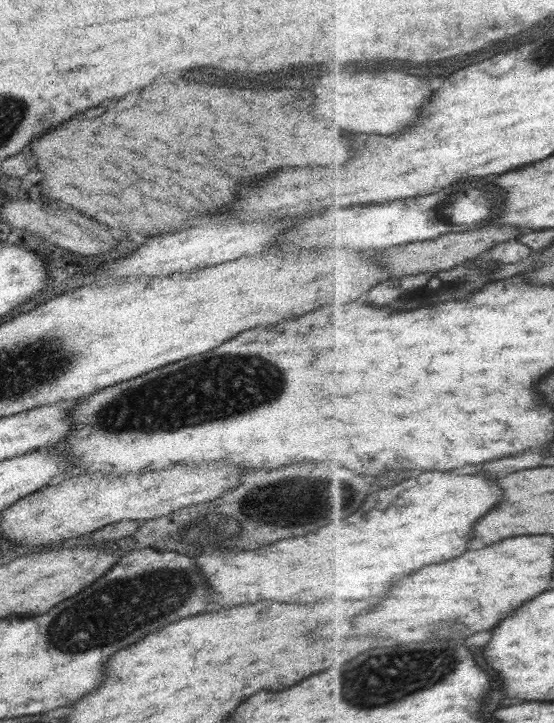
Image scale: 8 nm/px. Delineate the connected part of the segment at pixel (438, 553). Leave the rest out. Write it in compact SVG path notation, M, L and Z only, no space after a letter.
M425 472L419 478L405 480L387 490L375 492L367 498L363 508L349 516L345 524L333 522L323 528L317 528L311 534L301 538L277 540L273 544L261 546L257 550L245 552L227 552L219 554L199 554L193 556L193 563L205 576L207 584L215 592L213 602L223 608L237 604L253 604L259 600L291 602L291 604L311 604L321 598L343 598L343 600L363 600L373 596L385 596L399 580L419 572L425 566L447 562L459 558L469 550L473 542L473 528L497 502L501 502L505 492L491 478L485 478L483 472L473 476L459 476L453 472Z

